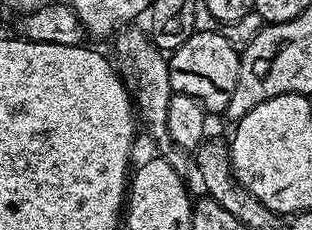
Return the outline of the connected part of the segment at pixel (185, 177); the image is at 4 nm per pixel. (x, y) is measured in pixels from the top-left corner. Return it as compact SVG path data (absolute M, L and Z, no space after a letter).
M130 25L117 32L113 40L114 47L118 50L118 55L123 63L128 67L142 67L142 96L137 96L136 109L140 114L140 119L146 122L146 127L150 130L152 138L158 142L161 158L176 169L176 173L182 175L182 180L186 182L186 189L191 196L202 197L206 195L204 189L204 177L200 175L197 162L187 152L184 152L175 145L172 137L168 133L168 103L174 96L174 90L170 84L170 65L167 56L154 44L145 30L137 31L137 26Z

